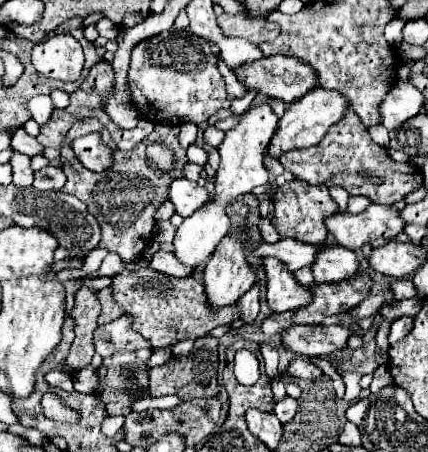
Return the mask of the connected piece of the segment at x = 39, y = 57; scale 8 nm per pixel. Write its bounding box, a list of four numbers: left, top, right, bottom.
[30,32,84,82]

